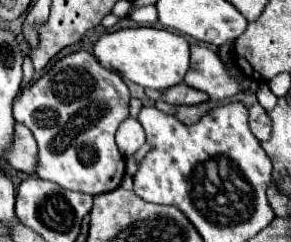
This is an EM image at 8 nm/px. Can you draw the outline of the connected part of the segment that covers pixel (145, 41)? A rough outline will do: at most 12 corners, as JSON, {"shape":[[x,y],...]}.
{"shape":[[167,29],[105,33],[93,55],[125,79],[169,89],[189,43]]}

